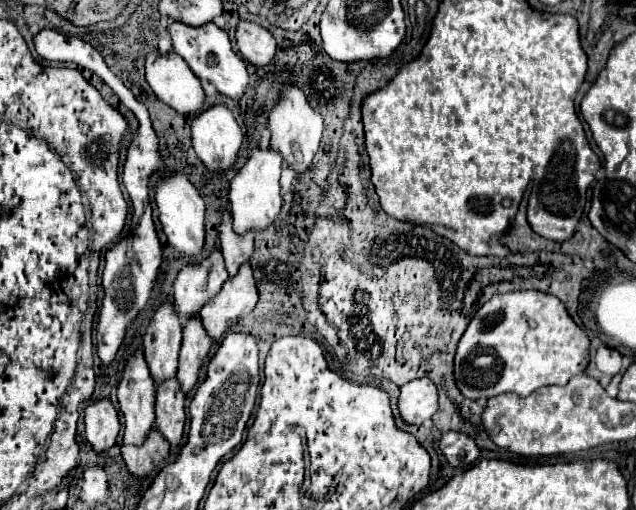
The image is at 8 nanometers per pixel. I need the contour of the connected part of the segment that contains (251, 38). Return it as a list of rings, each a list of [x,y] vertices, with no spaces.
[[[239,22],[235,28],[235,40],[241,56],[253,66],[265,66],[275,56],[275,38],[259,24]]]

